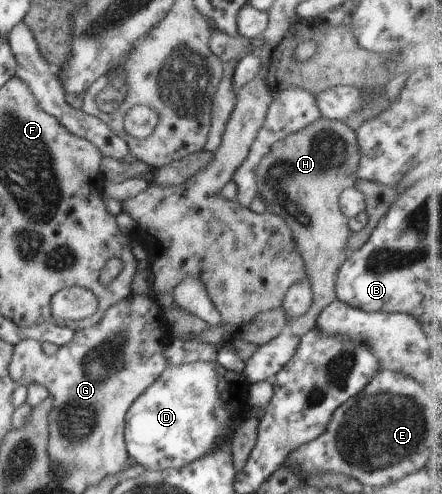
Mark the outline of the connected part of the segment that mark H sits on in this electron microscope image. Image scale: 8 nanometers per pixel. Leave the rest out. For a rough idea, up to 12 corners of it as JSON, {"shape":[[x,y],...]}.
{"shape":[[317,119],[277,141],[259,197],[291,229],[311,307],[337,300],[353,234],[338,202],[355,186],[356,131]]}

